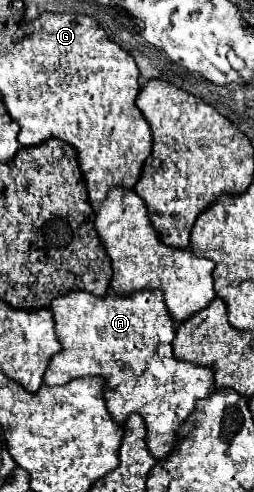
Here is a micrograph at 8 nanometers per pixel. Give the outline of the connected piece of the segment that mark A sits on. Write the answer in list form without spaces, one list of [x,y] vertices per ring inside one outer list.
[[[141,289],[141,291],[135,291],[131,295],[117,295],[113,291],[109,291],[105,297],[95,297],[91,293],[83,293],[83,291],[69,291],[67,295],[61,295],[57,299],[53,299],[51,303],[51,311],[53,311],[53,317],[55,317],[55,331],[57,331],[57,337],[61,341],[61,351],[57,355],[51,357],[49,361],[49,367],[45,371],[45,383],[47,385],[65,385],[77,377],[87,377],[87,375],[101,375],[107,385],[105,385],[105,401],[107,401],[107,409],[109,413],[117,419],[119,425],[123,425],[127,421],[127,417],[131,413],[139,413],[143,419],[145,419],[145,427],[147,427],[147,437],[145,437],[145,443],[151,451],[151,455],[155,459],[163,459],[171,453],[173,445],[175,445],[175,431],[187,421],[187,417],[191,415],[191,411],[195,409],[195,403],[199,399],[205,399],[209,397],[211,389],[213,389],[213,371],[209,367],[203,367],[203,365],[193,365],[193,363],[187,363],[187,361],[179,361],[173,357],[173,347],[171,347],[171,341],[175,337],[175,321],[171,319],[167,307],[165,307],[165,301],[163,301],[163,291],[161,289]]]

